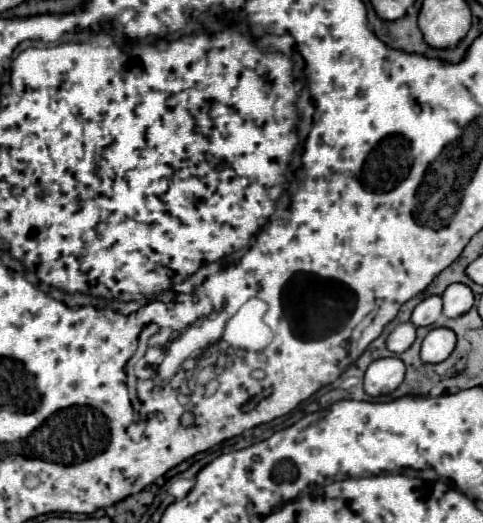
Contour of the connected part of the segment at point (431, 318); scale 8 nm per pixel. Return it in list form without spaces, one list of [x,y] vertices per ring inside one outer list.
[[[436,295],[436,297],[426,297],[422,303],[416,305],[416,309],[412,311],[412,323],[416,327],[422,327],[422,325],[432,325],[442,313],[442,299]]]

